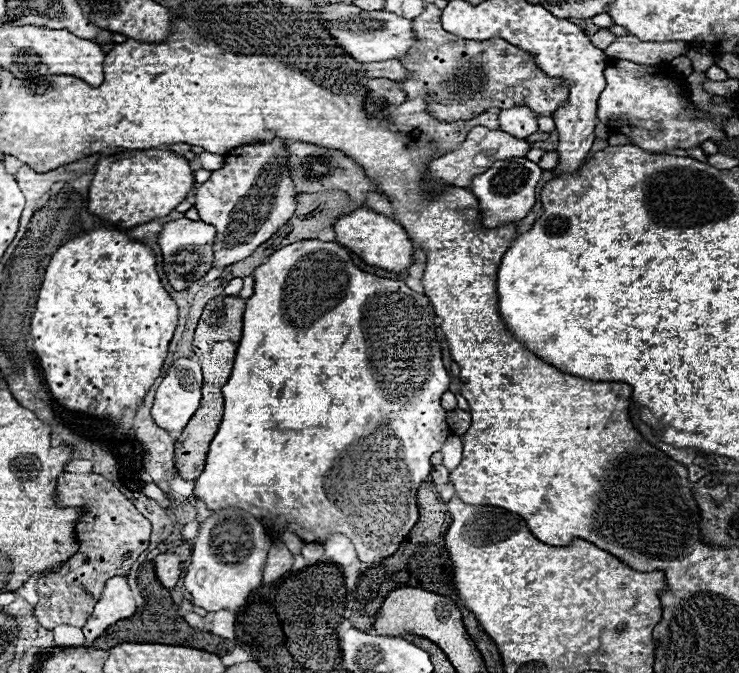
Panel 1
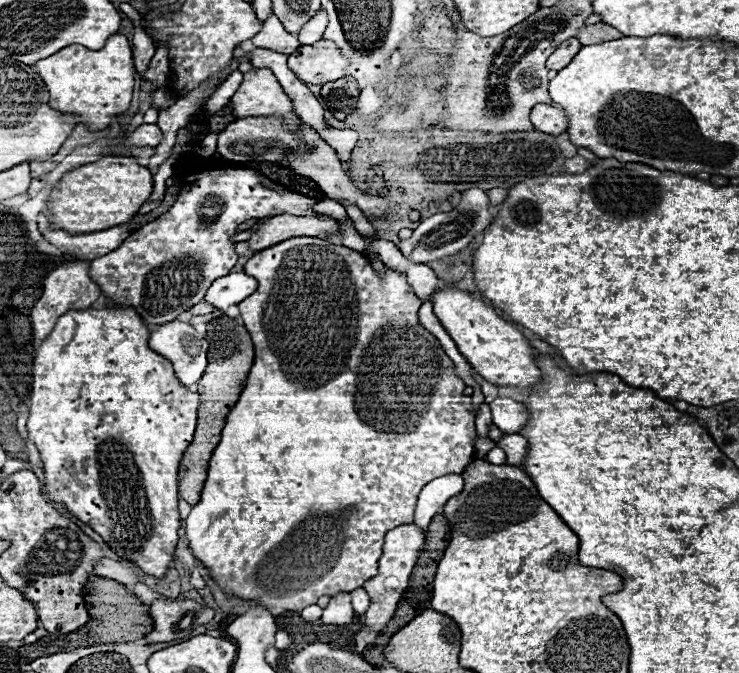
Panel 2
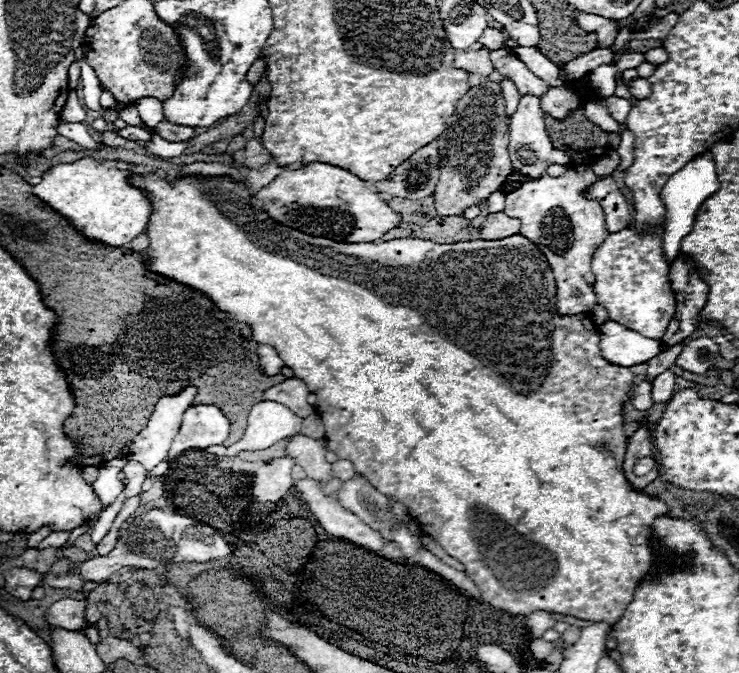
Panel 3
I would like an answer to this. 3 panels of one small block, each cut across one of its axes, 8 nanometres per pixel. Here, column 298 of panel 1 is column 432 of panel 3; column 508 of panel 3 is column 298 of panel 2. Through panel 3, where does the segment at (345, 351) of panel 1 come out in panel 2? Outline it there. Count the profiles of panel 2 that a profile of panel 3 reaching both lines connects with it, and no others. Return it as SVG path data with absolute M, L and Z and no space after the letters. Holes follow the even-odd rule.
M312 236L288 238L266 250L256 252L246 262L244 272L256 278L258 282L256 292L250 294L244 302L240 302L240 314L246 330L252 336L256 358L240 400L226 416L226 426L222 430L220 444L216 446L210 458L210 468L208 468L206 486L202 490L202 498L192 508L190 516L184 522L186 522L186 536L190 540L194 558L204 568L208 568L212 580L222 588L226 596L256 602L272 610L270 614L280 616L288 610L302 612L306 606L316 604L320 596L334 596L338 592L350 592L350 590L362 588L362 584L368 578L376 576L386 532L396 526L410 524L414 520L414 502L422 486L426 486L426 482L438 476L464 472L464 468L474 460L476 430L474 430L472 398L464 396L466 384L456 376L454 362L438 346L438 340L428 330L422 330L422 326L418 324L418 310L422 302L412 294L404 274L386 270L384 276L378 276L366 256L346 246L336 246L328 240L320 240Z

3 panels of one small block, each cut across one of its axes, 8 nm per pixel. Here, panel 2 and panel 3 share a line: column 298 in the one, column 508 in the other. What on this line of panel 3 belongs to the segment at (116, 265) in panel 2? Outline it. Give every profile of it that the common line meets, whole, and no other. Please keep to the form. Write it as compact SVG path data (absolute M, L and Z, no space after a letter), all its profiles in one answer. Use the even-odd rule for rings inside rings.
M578 166L560 178L542 176L538 180L524 182L518 190L506 194L504 212L512 218L520 218L520 234L530 238L542 250L554 272L560 316L590 312L596 306L596 278L590 264L594 252L606 240L608 230L600 204L584 198L584 188L588 182L596 182L596 174L590 170L590 166Z

